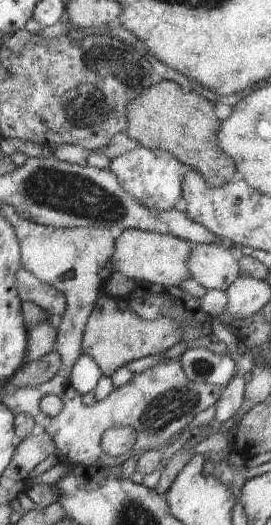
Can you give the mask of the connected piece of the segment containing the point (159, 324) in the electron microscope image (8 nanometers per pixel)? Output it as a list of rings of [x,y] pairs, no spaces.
[[[102,294],[94,302],[94,309],[90,312],[84,326],[81,342],[81,354],[88,355],[101,370],[101,375],[111,378],[111,375],[120,367],[134,359],[160,354],[178,344],[182,338],[182,328],[170,316],[160,316],[156,320],[146,320],[138,316],[128,306],[130,296],[116,299]]]

